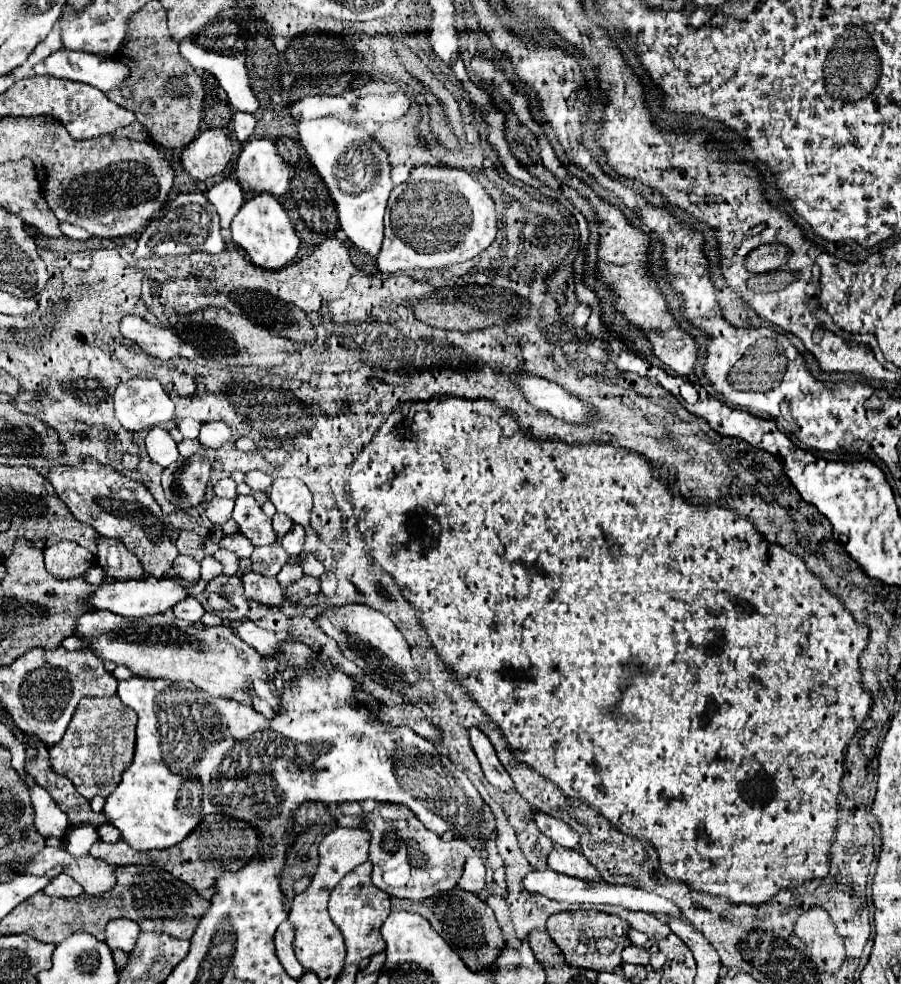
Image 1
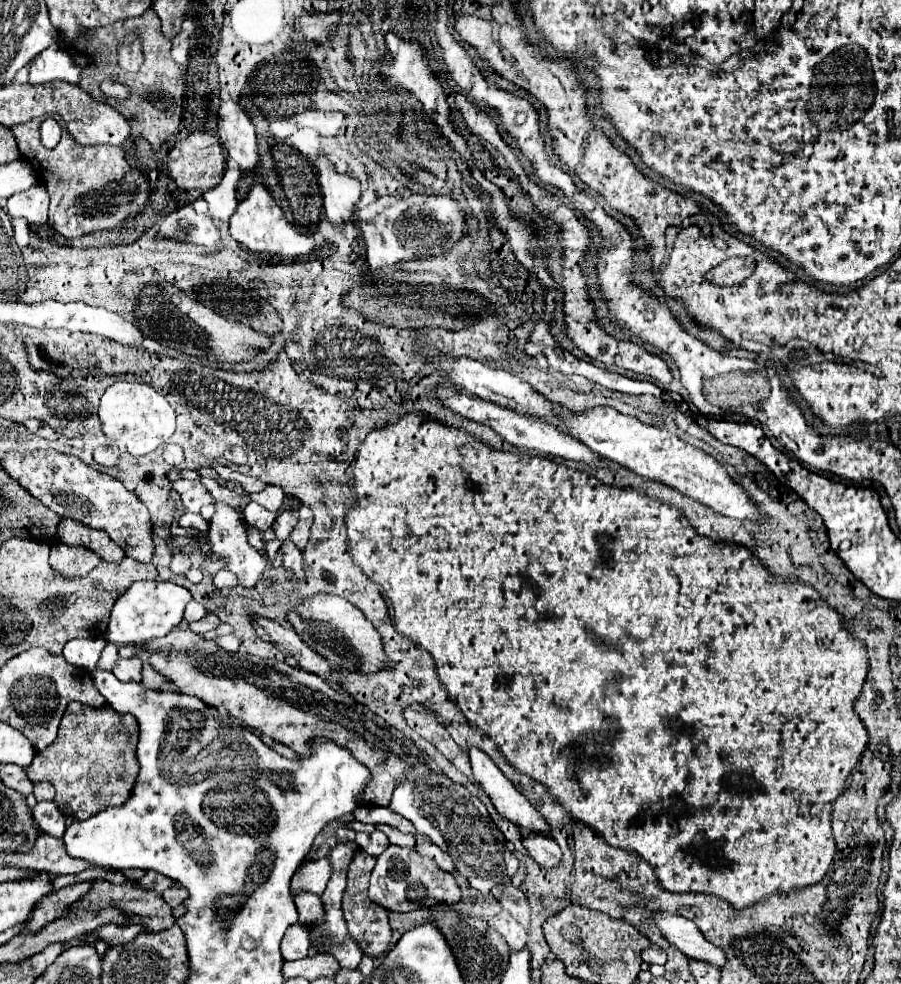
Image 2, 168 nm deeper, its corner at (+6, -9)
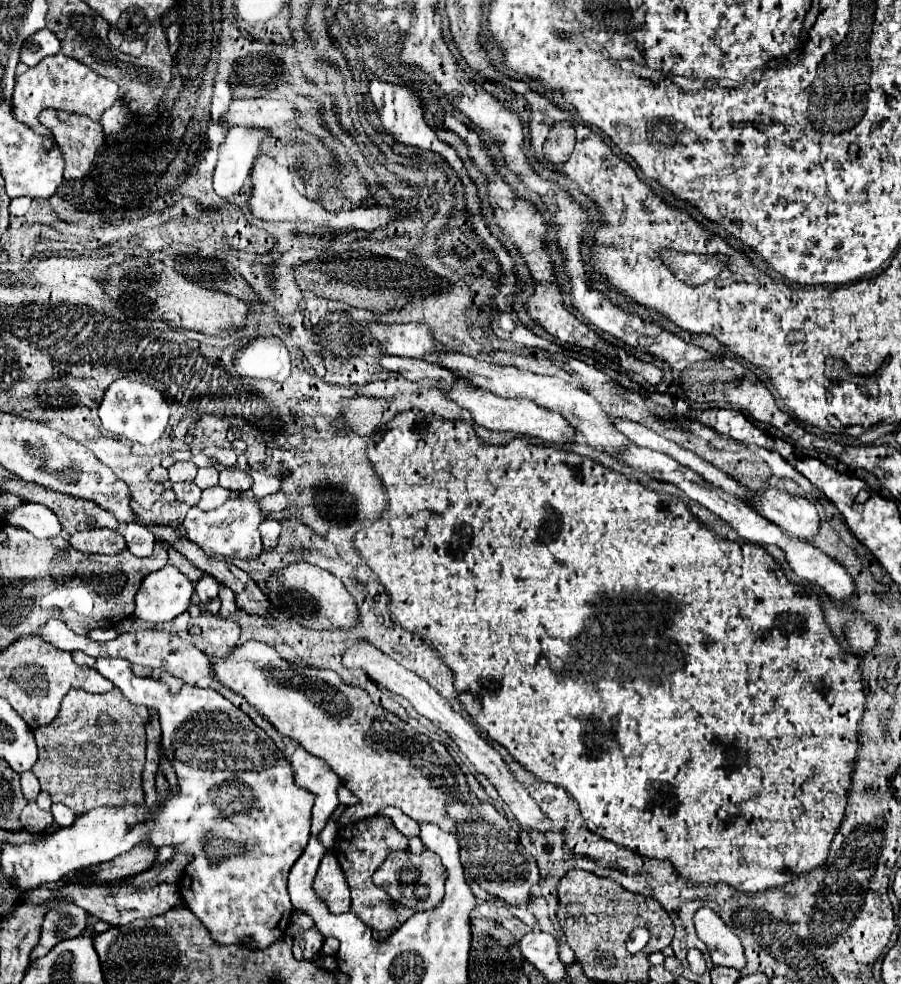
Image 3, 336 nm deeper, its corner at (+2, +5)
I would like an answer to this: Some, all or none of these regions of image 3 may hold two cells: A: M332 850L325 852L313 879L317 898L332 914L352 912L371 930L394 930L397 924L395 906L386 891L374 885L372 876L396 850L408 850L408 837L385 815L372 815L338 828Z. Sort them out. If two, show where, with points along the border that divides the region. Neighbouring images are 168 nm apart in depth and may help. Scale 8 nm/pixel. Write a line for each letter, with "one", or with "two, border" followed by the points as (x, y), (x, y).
A: two, border (332, 850), (332, 854), (340, 866), (348, 886), (350, 911)

